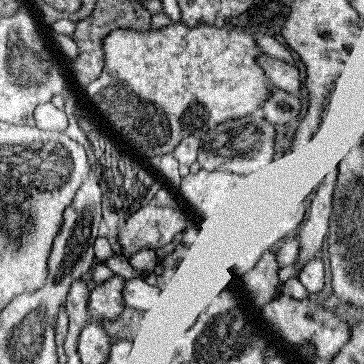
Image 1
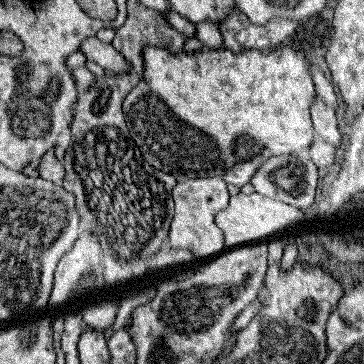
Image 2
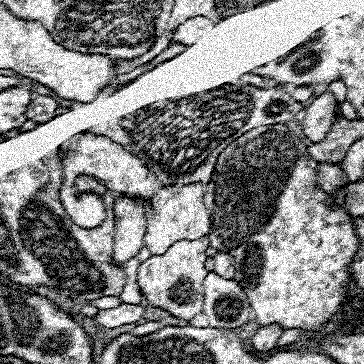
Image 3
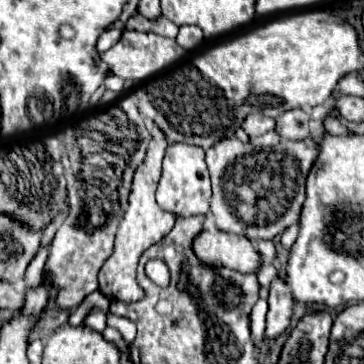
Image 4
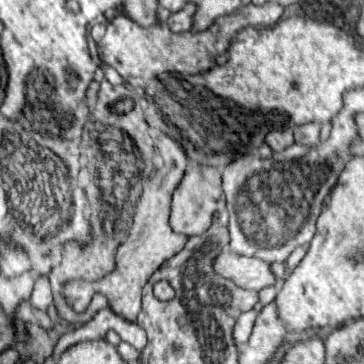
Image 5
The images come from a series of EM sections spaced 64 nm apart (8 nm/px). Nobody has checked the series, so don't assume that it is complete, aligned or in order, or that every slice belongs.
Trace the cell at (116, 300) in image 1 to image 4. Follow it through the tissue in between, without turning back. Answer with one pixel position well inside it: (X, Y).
(78, 358)

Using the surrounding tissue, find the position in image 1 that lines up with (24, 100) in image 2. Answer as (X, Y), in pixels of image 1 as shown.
(20, 57)

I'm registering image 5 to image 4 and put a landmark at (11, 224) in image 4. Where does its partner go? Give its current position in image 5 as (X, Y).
(19, 233)

